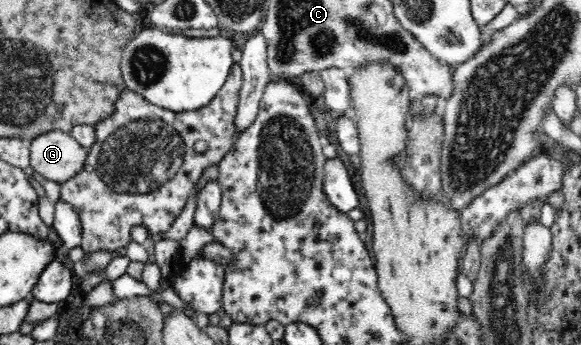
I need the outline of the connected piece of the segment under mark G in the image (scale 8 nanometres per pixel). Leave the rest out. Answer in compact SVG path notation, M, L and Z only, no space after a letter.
M51 130L31 140L30 167L38 177L62 184L75 177L84 169L88 150L84 148L70 133L63 130Z

